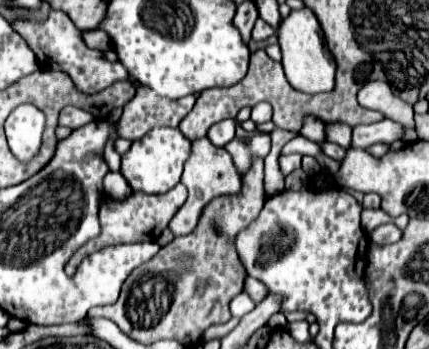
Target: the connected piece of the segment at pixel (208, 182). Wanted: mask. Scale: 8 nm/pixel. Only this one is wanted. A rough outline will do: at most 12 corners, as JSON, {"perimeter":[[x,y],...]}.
{"perimeter":[[207,137],[191,143],[181,183],[189,197],[171,219],[179,237],[195,229],[217,195],[241,189],[223,147]]}

